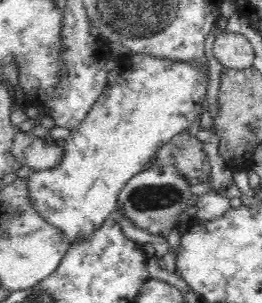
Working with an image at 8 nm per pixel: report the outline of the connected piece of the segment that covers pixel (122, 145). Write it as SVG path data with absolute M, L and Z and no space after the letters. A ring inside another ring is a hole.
M135 53L119 58L118 66L108 74L105 89L87 118L70 132L64 142L66 152L60 167L36 171L28 179L29 200L35 210L57 230L61 230L61 234L65 234L69 245L99 230L104 221L113 216L113 210L118 207L120 191L127 181L146 169L147 163L164 143L186 132L195 119L201 119L203 107L208 107L207 84L209 75L203 64L171 62Z

